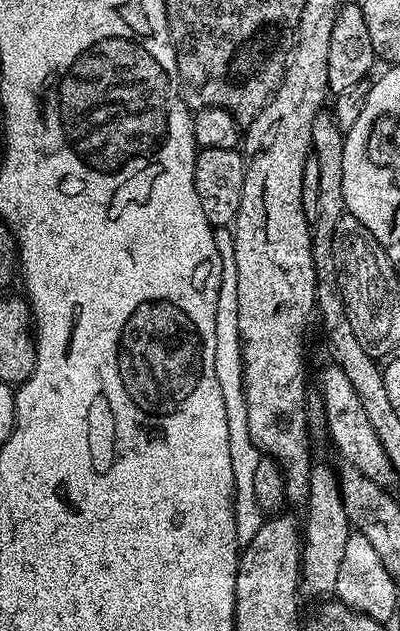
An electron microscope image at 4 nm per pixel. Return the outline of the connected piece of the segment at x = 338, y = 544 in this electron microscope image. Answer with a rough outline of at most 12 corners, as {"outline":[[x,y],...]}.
{"outline":[[310,467],[300,590],[334,594],[352,527],[335,471]]}

